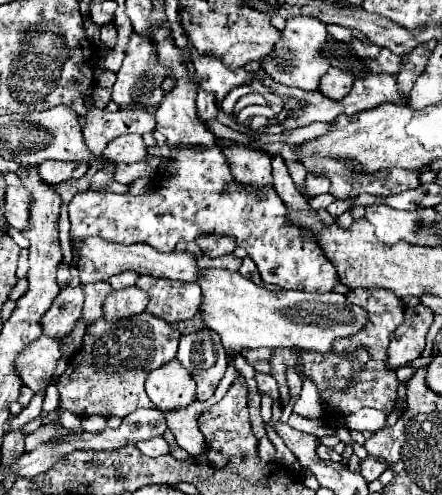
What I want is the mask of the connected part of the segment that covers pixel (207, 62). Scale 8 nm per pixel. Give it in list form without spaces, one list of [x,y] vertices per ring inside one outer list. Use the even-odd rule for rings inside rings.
[[[188,43],[188,51],[192,55],[192,63],[196,69],[196,75],[200,77],[200,87],[204,91],[212,91],[216,95],[216,103],[220,107],[222,99],[230,93],[230,85],[232,81],[236,81],[236,85],[244,85],[244,83],[252,83],[252,81],[260,81],[264,86],[270,85],[270,81],[274,81],[268,77],[268,73],[262,69],[259,73],[250,73],[246,69],[226,69],[226,65],[222,63],[222,59],[218,57],[210,57],[210,55],[200,55],[192,43]]]

